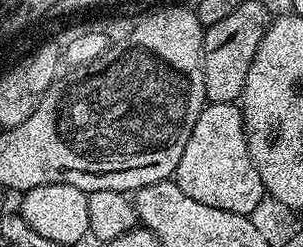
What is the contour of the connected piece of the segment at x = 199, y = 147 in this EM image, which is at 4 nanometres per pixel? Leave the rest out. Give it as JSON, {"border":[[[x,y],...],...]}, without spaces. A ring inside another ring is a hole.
{"border":[[[210,102],[202,107],[200,116],[196,120],[196,128],[192,128],[192,136],[188,136],[188,144],[184,144],[180,164],[174,169],[173,181],[178,183],[180,192],[192,196],[192,200],[200,200],[200,204],[212,204],[212,208],[224,208],[247,216],[255,213],[253,210],[261,204],[262,198],[267,197],[267,193],[260,180],[260,172],[256,172],[256,164],[252,164],[242,112],[235,103]]]}

